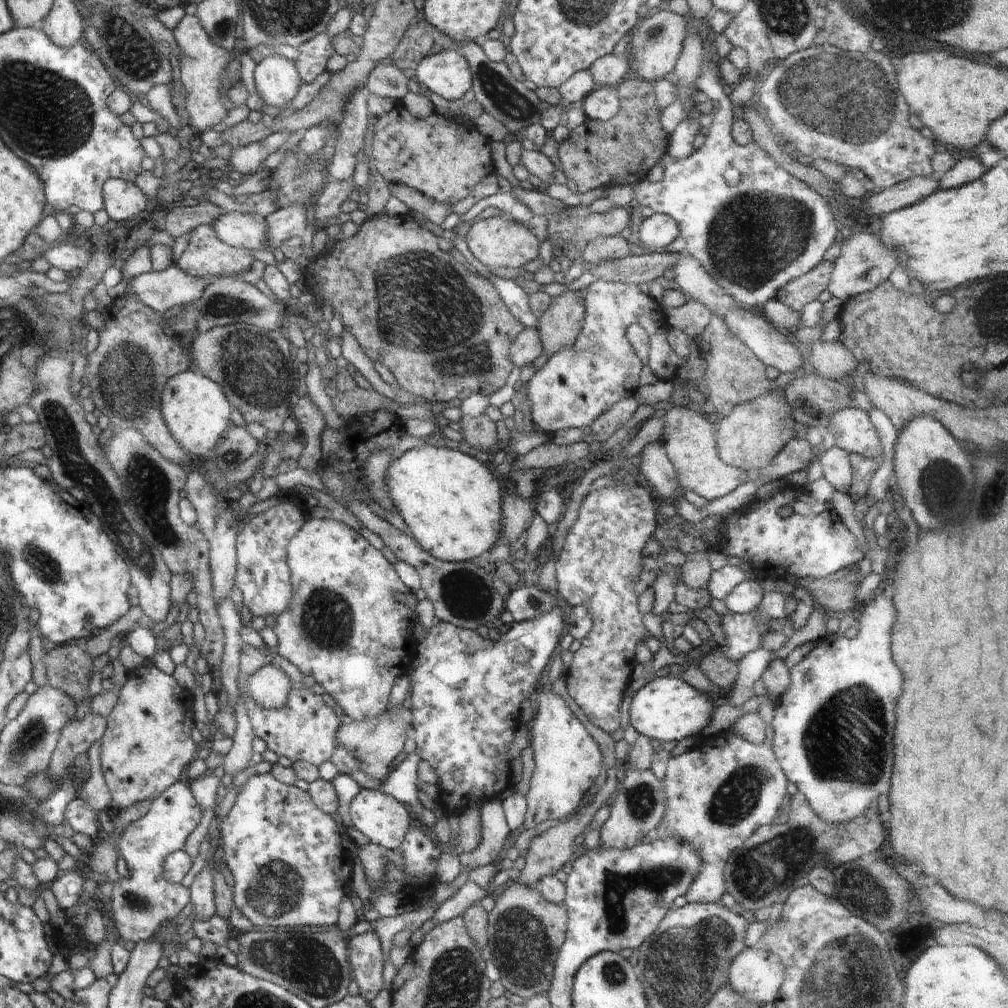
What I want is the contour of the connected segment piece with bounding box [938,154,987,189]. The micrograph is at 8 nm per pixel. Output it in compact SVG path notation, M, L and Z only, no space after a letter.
M968 154L955 162L955 166L944 174L940 180L940 189L954 189L974 182L982 178L986 173L986 167L976 154Z

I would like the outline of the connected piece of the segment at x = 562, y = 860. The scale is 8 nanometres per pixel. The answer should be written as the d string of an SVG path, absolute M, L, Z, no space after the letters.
M592 723L587 724L587 730L602 748L602 753L605 754L606 774L608 774L606 784L598 788L596 792L592 794L586 804L582 806L582 812L576 812L572 817L568 818L570 820L567 823L561 823L552 828L548 828L548 830L533 838L530 842L528 852L526 852L525 855L526 866L524 866L522 871L513 873L513 882L517 881L519 884L535 888L536 884L538 884L538 880L540 880L542 876L546 876L546 874L554 875L558 870L562 869L564 864L573 858L573 853L576 850L576 844L574 842L575 838L580 834L584 834L598 810L605 805L610 805L616 797L616 792L620 788L620 782L616 776L616 764L618 764L615 752L616 742L614 742L610 733L597 728Z

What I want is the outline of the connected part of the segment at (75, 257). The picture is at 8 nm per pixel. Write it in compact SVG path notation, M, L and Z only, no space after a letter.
M59 243L42 255L54 268L64 270L69 276L82 269L82 266L89 262L92 250L89 246L77 247L71 244Z

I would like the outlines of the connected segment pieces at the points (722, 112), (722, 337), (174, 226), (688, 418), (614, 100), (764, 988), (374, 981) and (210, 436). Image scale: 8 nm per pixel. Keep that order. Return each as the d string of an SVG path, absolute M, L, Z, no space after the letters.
M728 93L716 104L716 109L713 113L712 124L710 124L710 130L708 130L708 136L706 136L706 142L700 150L693 150L690 156L682 158L682 160L674 160L670 156L666 156L666 169L664 170L664 176L662 180L658 182L651 182L647 178L640 180L637 184L632 185L634 190L633 204L637 208L649 207L654 213L663 213L670 216L678 226L679 234L684 240L686 251L695 260L698 260L702 264L702 268L710 274L710 278L720 286L724 288L732 298L734 298L739 305L746 305L749 309L755 309L758 306L763 306L775 298L784 288L788 287L790 283L795 280L801 279L806 272L813 271L812 266L820 264L824 252L828 250L828 246L834 244L836 240L836 222L834 222L834 216L832 216L832 210L828 208L826 200L822 198L821 194L816 190L810 188L804 181L794 177L788 170L782 168L774 156L768 149L762 148L762 144L757 144L755 141L751 141L746 145L738 145L733 140L732 127L736 120L733 116L733 105L730 101Z
M709 314L708 320L708 325L699 339L700 348L707 361L704 376L710 389L707 398L716 408L715 412L726 418L734 408L743 403L757 402L765 398L771 392L773 382L766 377L766 364L762 364L753 350L730 332L729 326L720 316Z
M188 201L184 206L175 207L172 212L167 214L161 228L176 239L195 230L198 226L213 227L214 222L222 216L224 210L210 202L201 203Z
M674 406L663 418L665 426L661 443L669 460L673 462L678 484L681 485L681 493L691 490L707 501L714 501L729 495L750 479L751 473L747 470L727 464L723 458L718 458L712 424L704 418L696 406L683 408Z
M610 86L597 87L582 101L586 117L594 120L608 121L621 109L621 98L616 88Z
M762 946L745 948L729 968L728 982L738 994L761 1005L776 1002L788 964Z
M370 930L358 936L353 935L349 958L355 981L360 987L360 995L372 1003L383 988L384 960L378 931Z
M189 369L174 376L162 392L161 413L174 438L186 448L186 452L201 458L208 455L208 450L216 446L222 432L230 426L230 412L232 408L221 386L197 370Z

